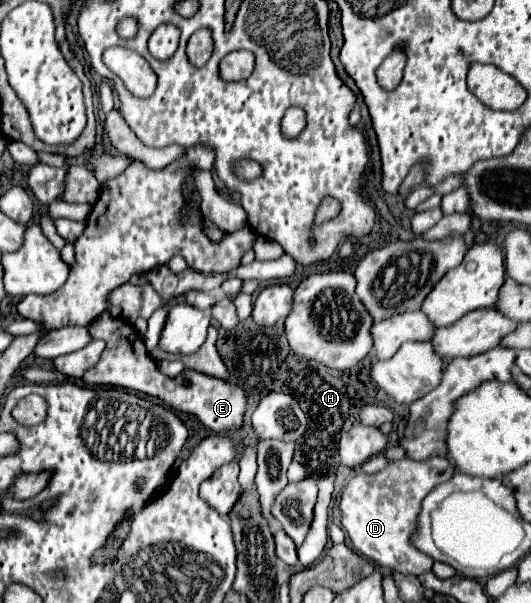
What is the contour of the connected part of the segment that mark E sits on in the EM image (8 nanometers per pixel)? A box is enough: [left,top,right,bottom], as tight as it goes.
[83,310,247,432]

